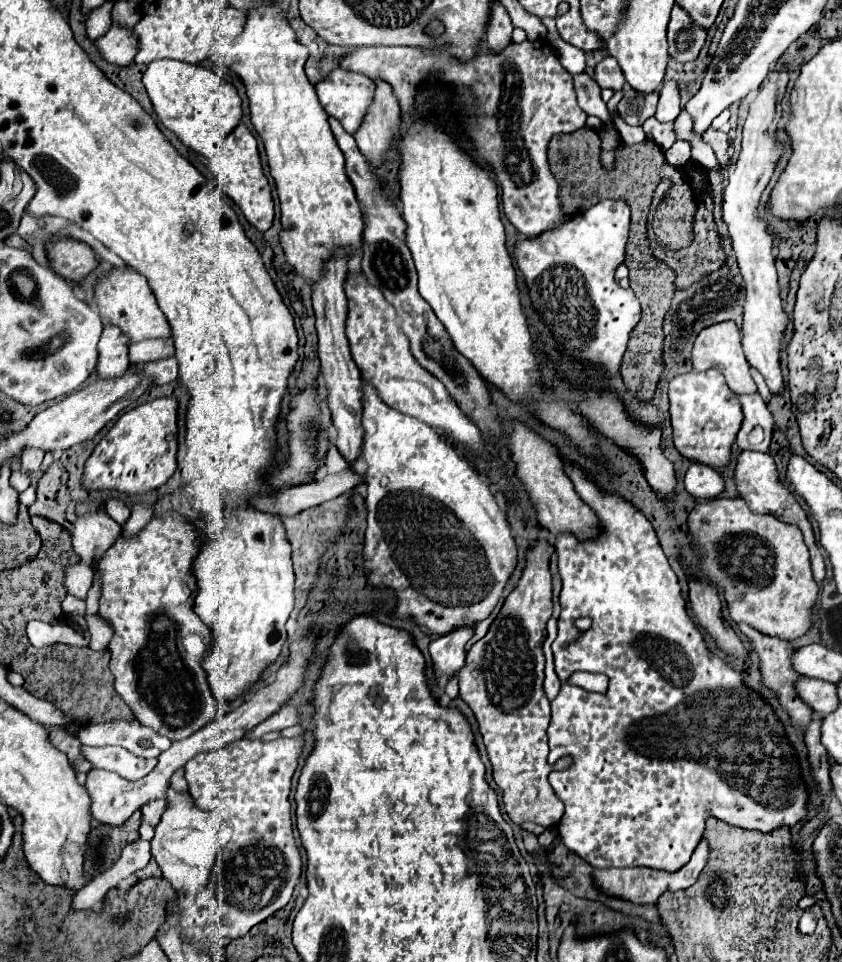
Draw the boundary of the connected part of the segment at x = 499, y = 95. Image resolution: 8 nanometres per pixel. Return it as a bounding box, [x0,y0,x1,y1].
[341,40,587,238]

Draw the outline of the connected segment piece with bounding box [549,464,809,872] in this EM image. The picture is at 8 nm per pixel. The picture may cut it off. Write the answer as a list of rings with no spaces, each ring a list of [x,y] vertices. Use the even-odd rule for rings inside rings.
[[[565,464],[565,472],[575,484],[577,494],[597,512],[601,520],[601,536],[593,542],[577,542],[577,538],[565,538],[557,536],[557,556],[559,556],[559,574],[563,580],[563,590],[561,590],[561,616],[559,616],[559,636],[553,642],[553,654],[555,654],[555,672],[561,680],[561,690],[557,698],[551,702],[551,724],[549,724],[549,766],[553,766],[559,758],[571,756],[573,762],[565,770],[551,770],[549,774],[549,784],[553,786],[557,798],[565,804],[565,814],[557,826],[559,834],[563,836],[563,844],[583,858],[587,864],[595,868],[635,868],[635,866],[645,866],[645,868],[655,868],[655,870],[665,870],[665,872],[677,872],[683,868],[697,844],[701,842],[703,830],[705,830],[705,820],[709,816],[723,820],[731,826],[741,826],[745,830],[759,830],[759,832],[773,832],[781,826],[795,826],[805,820],[807,816],[807,804],[809,804],[809,792],[807,784],[801,776],[799,768],[799,758],[795,756],[793,746],[787,740],[785,728],[773,708],[749,686],[745,686],[745,680],[741,672],[733,670],[729,662],[719,658],[707,648],[705,638],[701,636],[699,628],[695,622],[687,616],[685,610],[685,600],[681,596],[681,588],[677,582],[675,572],[671,570],[667,556],[661,550],[661,544],[657,540],[657,534],[651,526],[651,522],[631,504],[623,502],[619,496],[609,496],[603,494],[581,470],[573,468],[571,464]],[[589,616],[593,620],[591,628],[581,632],[575,626],[577,618]],[[573,672],[601,672],[609,678],[609,690],[605,694],[597,692],[587,692],[579,686],[569,684],[569,676]]]

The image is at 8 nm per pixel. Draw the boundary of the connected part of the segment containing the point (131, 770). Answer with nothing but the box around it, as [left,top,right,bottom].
[83,746,157,780]

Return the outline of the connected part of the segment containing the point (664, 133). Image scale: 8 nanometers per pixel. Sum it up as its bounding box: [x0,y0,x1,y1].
[643,118,677,150]

